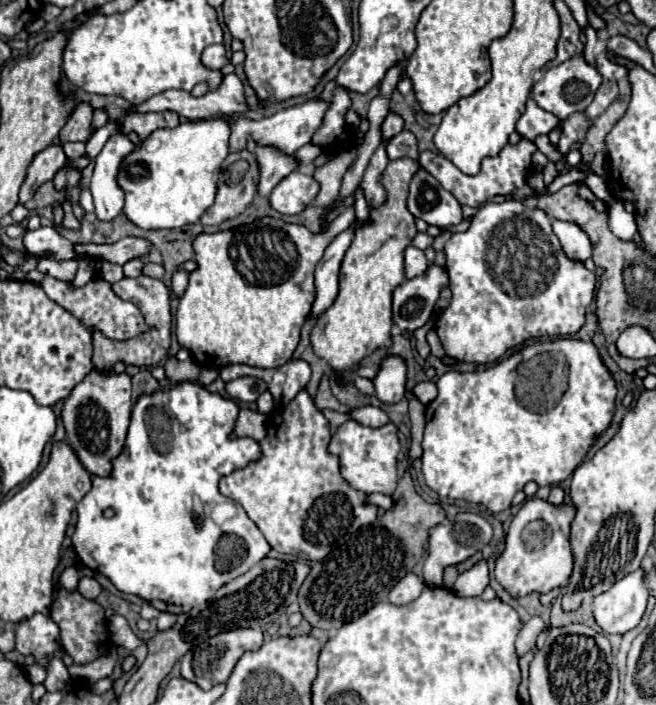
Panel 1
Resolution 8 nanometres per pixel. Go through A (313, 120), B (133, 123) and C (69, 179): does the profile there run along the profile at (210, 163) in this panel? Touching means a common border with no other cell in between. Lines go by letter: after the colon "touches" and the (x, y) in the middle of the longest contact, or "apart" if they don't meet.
A: touches (230, 134)
B: touches (162, 127)
C: apart

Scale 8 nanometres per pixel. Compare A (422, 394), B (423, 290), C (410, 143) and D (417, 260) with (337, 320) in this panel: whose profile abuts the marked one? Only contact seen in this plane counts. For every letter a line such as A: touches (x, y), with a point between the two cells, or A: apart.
A: apart
B: touches (391, 301)
C: touches (404, 157)
D: touches (403, 261)

